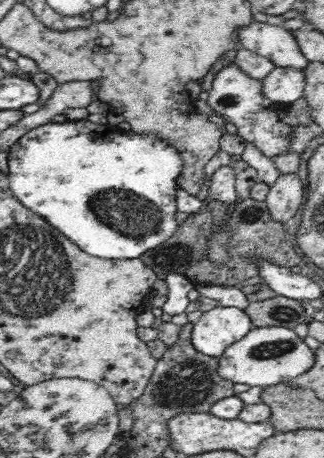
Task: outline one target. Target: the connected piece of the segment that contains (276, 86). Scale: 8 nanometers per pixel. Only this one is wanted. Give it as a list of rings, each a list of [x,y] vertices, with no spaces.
[[[276,67],[261,80],[261,96],[277,105],[290,104],[303,97],[305,74],[291,67]]]

